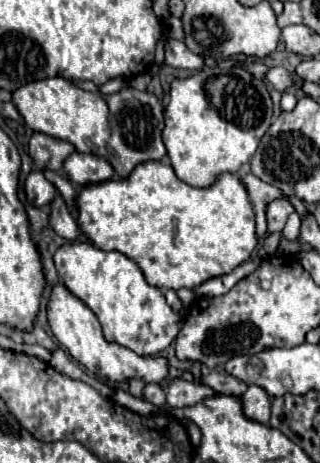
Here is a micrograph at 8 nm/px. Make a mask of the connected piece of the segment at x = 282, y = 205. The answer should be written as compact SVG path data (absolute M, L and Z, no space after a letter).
M279 198L279 200L269 202L269 204L267 204L267 208L265 208L267 224L269 224L267 234L281 232L281 230L283 230L283 226L285 226L285 222L287 222L287 216L291 214L291 210L293 210L293 206L291 206L291 202L289 202L289 200L285 200L285 198Z

